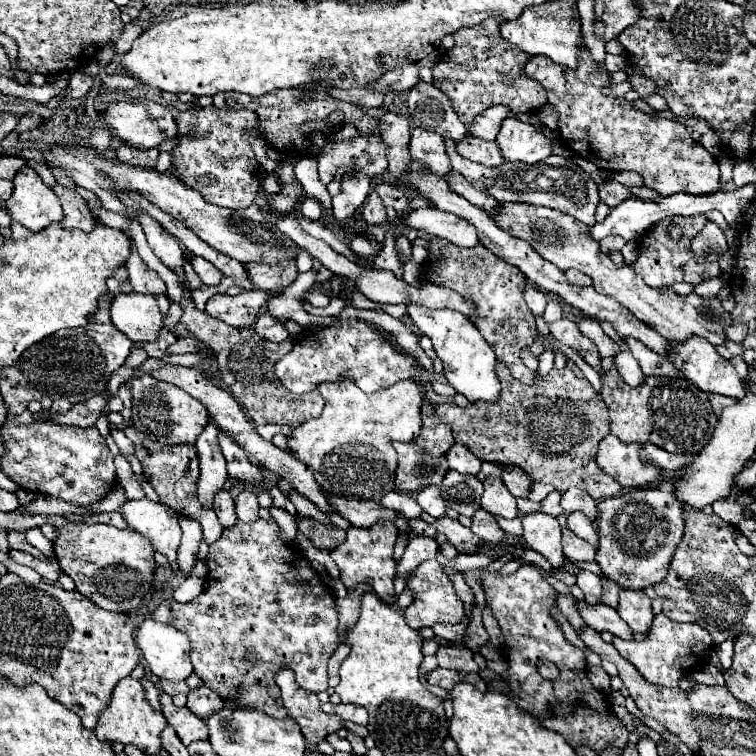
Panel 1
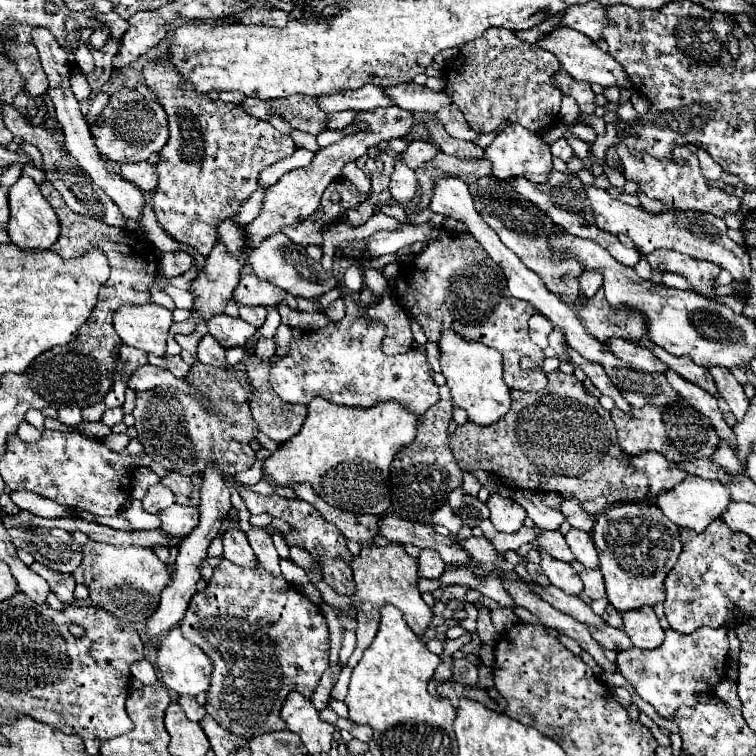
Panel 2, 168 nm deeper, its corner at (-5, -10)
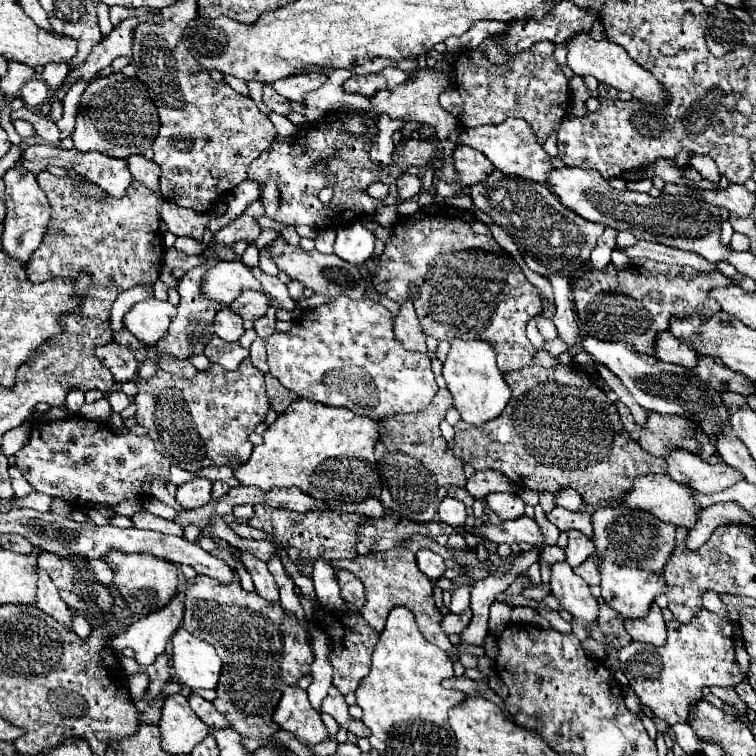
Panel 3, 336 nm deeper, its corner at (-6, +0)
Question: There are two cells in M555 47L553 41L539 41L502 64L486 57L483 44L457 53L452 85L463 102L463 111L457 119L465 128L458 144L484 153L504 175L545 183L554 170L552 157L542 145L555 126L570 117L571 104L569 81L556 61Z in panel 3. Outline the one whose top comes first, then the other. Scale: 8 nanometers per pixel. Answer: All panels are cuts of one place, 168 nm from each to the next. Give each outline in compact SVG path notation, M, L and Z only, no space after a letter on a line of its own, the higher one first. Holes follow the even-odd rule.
M539 41L502 64L496 64L486 57L483 44L461 49L454 61L452 73L452 85L463 102L463 111L457 117L461 125L464 128L498 125L509 117L516 117L526 121L537 139L544 144L555 126L563 118L570 117L569 81L556 61L555 47L553 41Z
M509 117L498 125L481 125L480 127L461 130L458 144L469 145L484 153L496 170L508 176L545 183L546 178L553 172L552 157L544 151L540 140L526 121Z

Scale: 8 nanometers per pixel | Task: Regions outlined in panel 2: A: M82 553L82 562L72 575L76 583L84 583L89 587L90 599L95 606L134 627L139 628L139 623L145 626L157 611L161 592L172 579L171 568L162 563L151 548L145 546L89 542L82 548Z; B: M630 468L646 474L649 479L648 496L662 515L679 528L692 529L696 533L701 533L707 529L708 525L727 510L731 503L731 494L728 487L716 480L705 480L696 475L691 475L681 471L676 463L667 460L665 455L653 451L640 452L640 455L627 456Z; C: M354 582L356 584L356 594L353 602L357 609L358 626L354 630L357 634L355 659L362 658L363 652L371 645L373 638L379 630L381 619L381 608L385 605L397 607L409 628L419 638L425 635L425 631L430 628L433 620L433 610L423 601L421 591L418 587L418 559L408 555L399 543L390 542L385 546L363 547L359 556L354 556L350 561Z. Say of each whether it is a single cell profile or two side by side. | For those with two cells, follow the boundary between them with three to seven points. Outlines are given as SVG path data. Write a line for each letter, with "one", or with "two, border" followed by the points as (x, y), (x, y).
A: one
B: two, border (689, 476), (663, 493), (650, 498)
C: one

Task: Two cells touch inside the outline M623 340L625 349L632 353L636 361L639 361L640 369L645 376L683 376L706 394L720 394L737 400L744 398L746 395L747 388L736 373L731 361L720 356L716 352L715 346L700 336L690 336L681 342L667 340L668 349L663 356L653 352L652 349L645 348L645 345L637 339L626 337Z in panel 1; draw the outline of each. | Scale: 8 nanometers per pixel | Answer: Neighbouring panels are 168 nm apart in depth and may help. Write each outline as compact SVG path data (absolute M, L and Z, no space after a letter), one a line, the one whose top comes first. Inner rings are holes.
M690 336L681 342L671 340L667 342L668 349L663 357L673 362L681 376L696 385L697 389L701 389L706 394L720 394L737 400L745 397L747 388L736 373L731 361L720 356L715 346L708 340L700 336Z
M630 337L623 340L625 349L632 353L636 361L639 361L640 369L645 376L681 377L679 369L673 362L653 352L652 349L645 348L641 341Z

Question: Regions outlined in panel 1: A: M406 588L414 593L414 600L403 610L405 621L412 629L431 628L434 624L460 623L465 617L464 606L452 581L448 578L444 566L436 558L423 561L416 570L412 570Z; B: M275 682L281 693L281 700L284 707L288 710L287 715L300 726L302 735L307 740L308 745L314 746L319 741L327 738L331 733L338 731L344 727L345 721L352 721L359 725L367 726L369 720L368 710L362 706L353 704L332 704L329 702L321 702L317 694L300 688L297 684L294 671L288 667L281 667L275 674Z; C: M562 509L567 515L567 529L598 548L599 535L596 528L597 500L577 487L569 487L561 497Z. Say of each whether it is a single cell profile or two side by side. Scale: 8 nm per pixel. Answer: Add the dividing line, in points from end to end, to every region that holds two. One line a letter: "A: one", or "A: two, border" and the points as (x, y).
A: one
B: two, border (321, 702), (320, 707), (323, 710), (328, 713), (334, 713), (343, 721)
C: two, border (567, 516), (573, 511), (581, 510), (590, 519), (595, 521)

